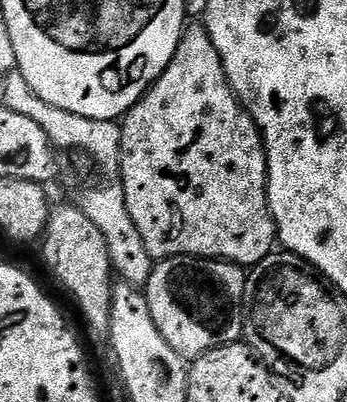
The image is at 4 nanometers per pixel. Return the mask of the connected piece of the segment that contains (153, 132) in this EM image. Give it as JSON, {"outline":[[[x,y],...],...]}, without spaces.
{"outline":[[[203,24],[185,25],[184,34],[180,37],[180,43],[166,72],[162,72],[160,79],[149,86],[148,93],[139,102],[134,103],[131,110],[124,115],[120,126],[120,178],[124,184],[126,208],[134,220],[134,228],[138,228],[138,236],[142,236],[142,244],[146,244],[146,252],[150,252],[154,260],[185,256],[214,258],[251,268],[257,266],[267,254],[273,253],[278,239],[276,221],[272,218],[268,207],[268,157],[264,151],[264,141],[254,120],[244,109],[236,93],[232,91],[232,85],[222,68],[222,60],[218,56],[218,48],[214,48],[214,40],[210,40],[208,30]]]}

